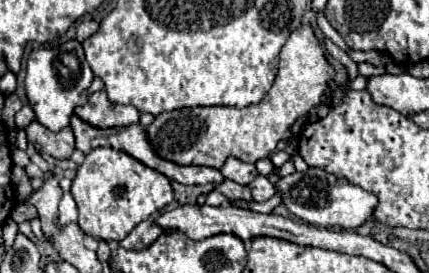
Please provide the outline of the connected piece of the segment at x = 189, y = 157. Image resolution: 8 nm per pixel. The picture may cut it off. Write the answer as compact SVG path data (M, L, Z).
M303 24L287 38L285 46L281 48L277 78L259 104L245 108L197 106L163 112L145 130L161 158L183 166L197 164L219 170L229 156L241 158L243 162L257 162L275 152L297 118L309 114L309 110L323 102L329 80L333 80L333 76L335 68L325 58L323 44L317 40L313 28Z

